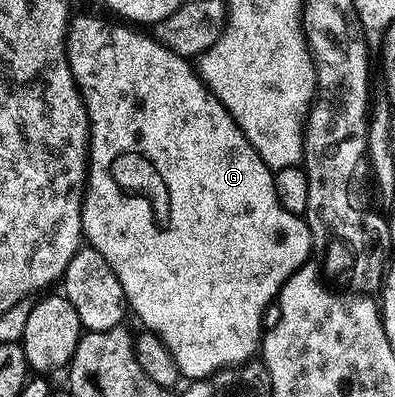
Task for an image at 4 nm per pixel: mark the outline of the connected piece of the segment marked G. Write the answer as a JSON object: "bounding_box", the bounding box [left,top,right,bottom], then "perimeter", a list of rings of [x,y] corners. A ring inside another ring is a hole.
{"bounding_box":[67,16,312,378],"perimeter":[[[79,16],[70,21],[67,29],[67,61],[79,87],[79,94],[87,108],[89,125],[89,159],[87,161],[87,178],[85,188],[86,208],[83,213],[83,236],[90,247],[95,248],[105,262],[117,274],[117,282],[121,282],[121,290],[129,305],[130,311],[139,315],[144,329],[156,332],[161,342],[167,347],[180,377],[187,378],[190,372],[195,374],[211,374],[218,366],[229,366],[240,361],[240,358],[252,357],[261,344],[263,311],[267,303],[274,301],[283,288],[283,283],[294,274],[302,264],[308,263],[312,255],[312,238],[310,228],[303,216],[289,214],[277,202],[275,193],[275,172],[253,150],[253,146],[245,138],[245,134],[237,126],[237,122],[225,110],[220,100],[212,96],[206,84],[199,79],[199,73],[190,59],[171,52],[166,43],[160,42],[150,35],[142,36],[134,32],[134,27],[114,28],[95,16]],[[143,160],[147,160],[148,168],[143,168]]]}

